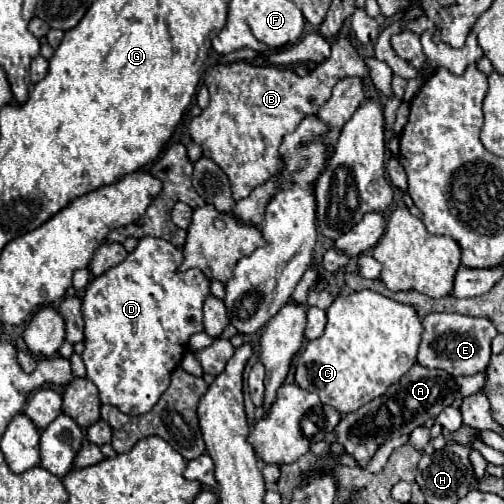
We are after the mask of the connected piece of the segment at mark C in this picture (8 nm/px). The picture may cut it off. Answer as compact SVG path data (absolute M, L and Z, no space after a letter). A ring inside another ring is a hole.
M361 290L347 296L337 296L327 310L327 326L323 336L309 340L307 348L297 358L295 384L309 392L315 392L323 404L335 408L339 414L355 412L371 400L383 396L389 386L397 384L401 376L417 362L417 348L421 342L421 320L413 306L389 300L373 290Z

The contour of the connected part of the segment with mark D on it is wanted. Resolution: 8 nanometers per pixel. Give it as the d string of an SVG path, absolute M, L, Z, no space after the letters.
M145 236L121 264L87 284L83 296L85 350L81 358L87 368L87 378L99 388L101 404L111 404L129 416L149 412L169 388L171 372L181 364L189 350L189 338L203 332L203 302L209 294L211 280L199 268L179 272L177 268L181 262L183 252L177 246L163 238Z

